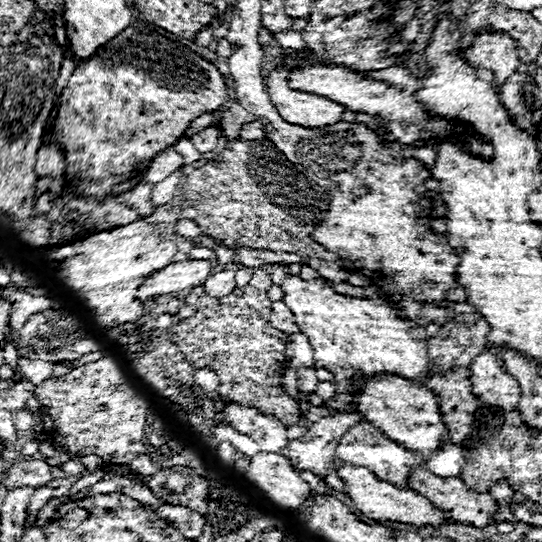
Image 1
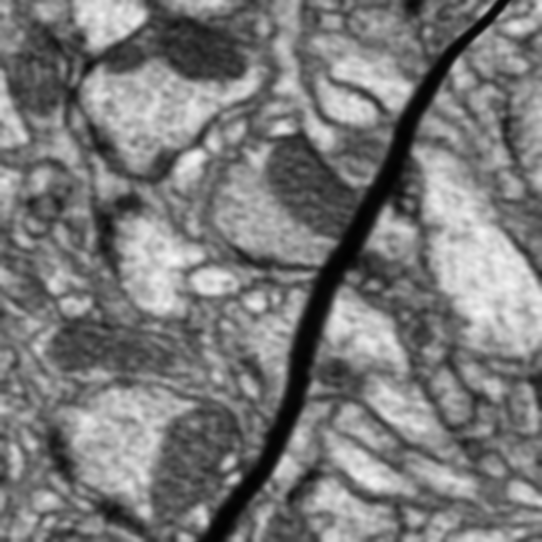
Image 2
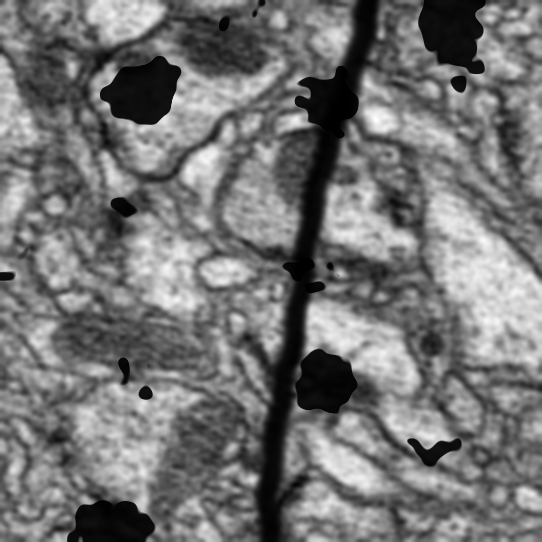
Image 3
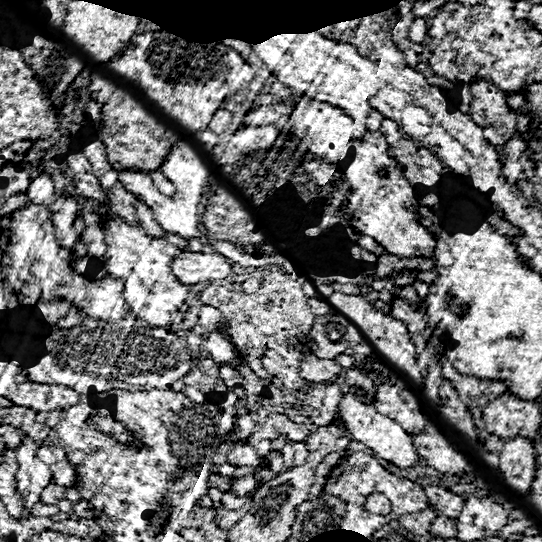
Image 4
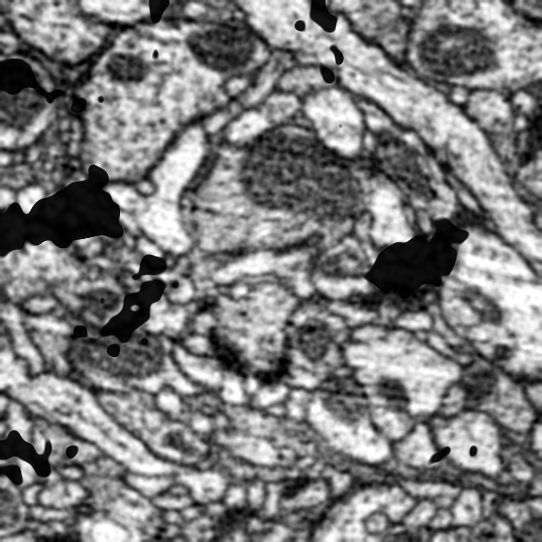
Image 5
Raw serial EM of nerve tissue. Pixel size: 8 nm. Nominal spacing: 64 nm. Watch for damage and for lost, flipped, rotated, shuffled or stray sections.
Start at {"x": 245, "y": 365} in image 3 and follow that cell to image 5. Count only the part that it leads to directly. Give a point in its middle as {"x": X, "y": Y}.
{"x": 201, "y": 345}

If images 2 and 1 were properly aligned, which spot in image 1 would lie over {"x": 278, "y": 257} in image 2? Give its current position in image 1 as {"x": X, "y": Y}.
{"x": 251, "y": 240}

